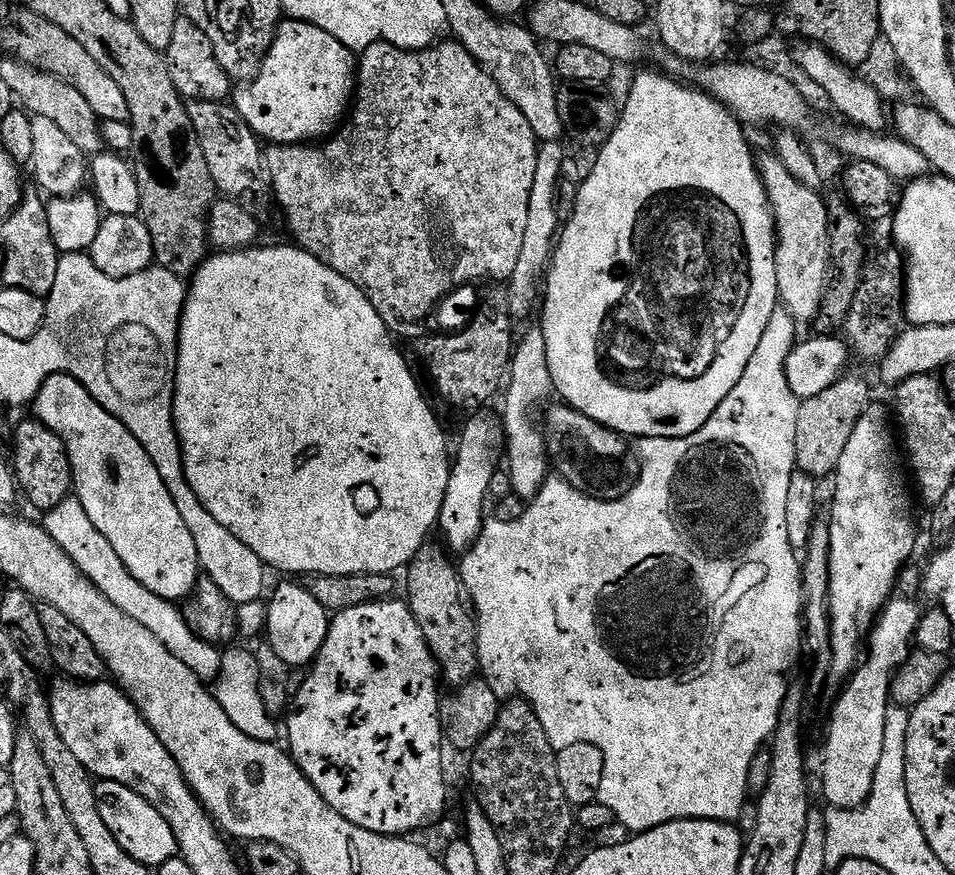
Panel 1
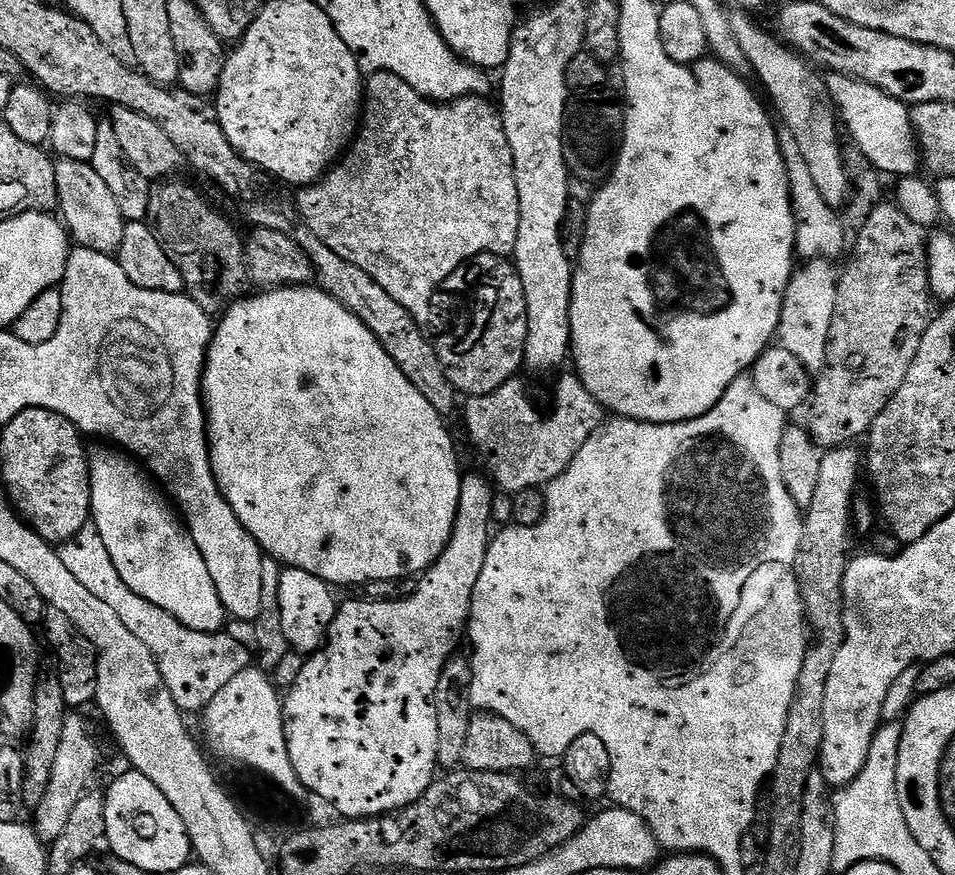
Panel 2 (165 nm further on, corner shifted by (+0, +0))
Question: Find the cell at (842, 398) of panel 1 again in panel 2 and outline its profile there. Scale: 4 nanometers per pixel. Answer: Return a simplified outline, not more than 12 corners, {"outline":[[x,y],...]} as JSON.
{"outline":[[882,202],[836,281],[806,427],[867,437],[930,319],[925,229]]}

